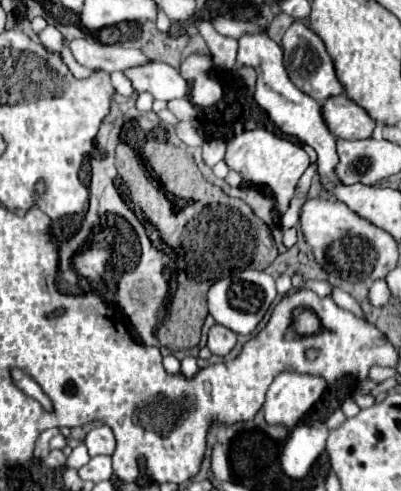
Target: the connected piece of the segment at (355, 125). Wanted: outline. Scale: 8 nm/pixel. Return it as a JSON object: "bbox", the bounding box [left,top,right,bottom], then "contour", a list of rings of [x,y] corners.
{"bbox":[322,94,376,138],"contour":[[[346,94],[330,96],[322,104],[322,118],[336,138],[370,138],[376,122]]]}

